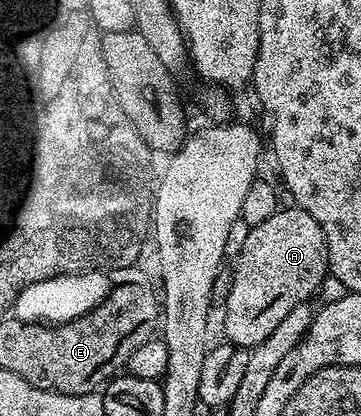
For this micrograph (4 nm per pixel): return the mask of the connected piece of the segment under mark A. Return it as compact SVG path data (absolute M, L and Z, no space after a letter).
M292 205L290 207L290 209L286 209L286 207L279 208L278 212L273 214L272 217L268 217L267 221L262 221L260 225L249 228L245 232L246 235L240 245L236 265L233 265L232 267L230 293L228 293L228 299L222 310L222 316L224 316L222 319L222 325L225 333L223 336L227 342L234 343L238 347L249 349L260 344L261 341L264 341L264 338L268 337L269 334L276 329L276 326L280 325L281 321L284 321L284 319L288 317L288 313L290 313L292 309L296 307L296 305L309 302L312 299L311 296L313 294L315 296L319 292L323 280L327 278L329 272L329 267L327 265L327 241L324 237L323 230L320 229L319 222L301 207L297 205Z

